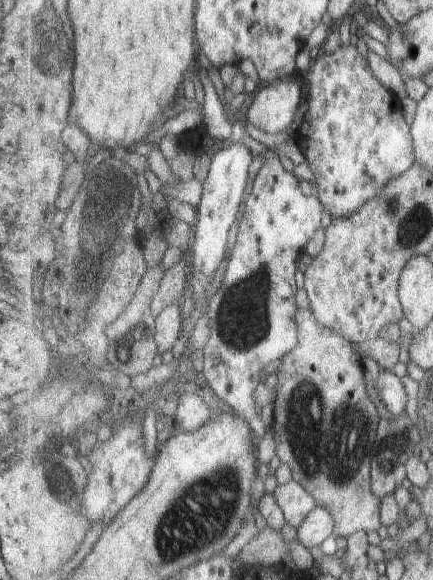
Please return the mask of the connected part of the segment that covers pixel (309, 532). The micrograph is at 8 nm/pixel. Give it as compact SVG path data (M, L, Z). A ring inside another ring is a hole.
M320 506L299 528L299 538L309 548L321 547L330 536L336 533L336 516L325 507Z

